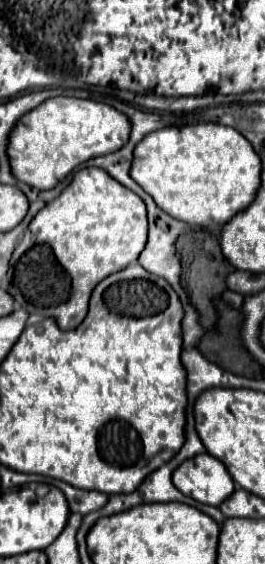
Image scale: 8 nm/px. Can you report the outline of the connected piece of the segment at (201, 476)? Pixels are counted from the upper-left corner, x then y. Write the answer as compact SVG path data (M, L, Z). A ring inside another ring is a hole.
M207 453L183 461L173 471L173 485L205 505L221 505L233 493L233 479L219 459Z

